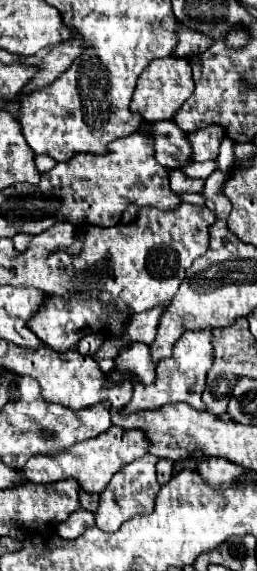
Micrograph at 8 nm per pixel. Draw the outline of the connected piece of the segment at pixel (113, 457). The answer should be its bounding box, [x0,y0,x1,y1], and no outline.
[21,425,147,493]

